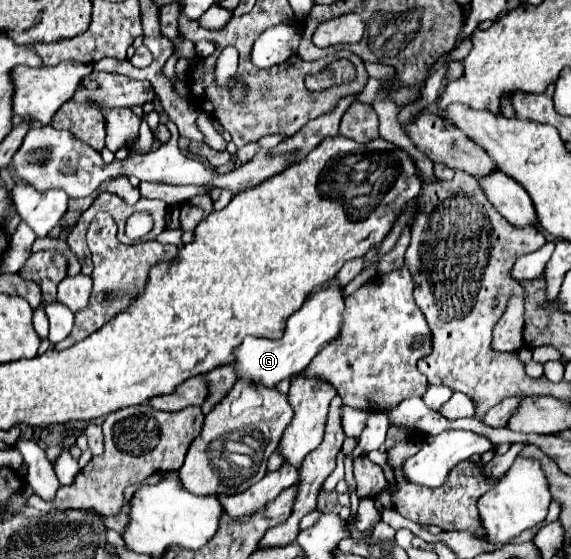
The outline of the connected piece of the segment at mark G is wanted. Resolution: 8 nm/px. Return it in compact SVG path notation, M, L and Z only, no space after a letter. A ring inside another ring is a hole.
M332 282L330 286L324 286L310 294L310 298L304 302L304 306L294 312L288 318L284 336L278 340L268 340L268 338L256 338L248 336L240 346L234 350L234 370L238 378L250 380L268 388L274 388L280 380L290 378L294 374L300 374L312 358L330 342L338 336L340 324L342 324L342 310L344 310L344 298L338 282Z

